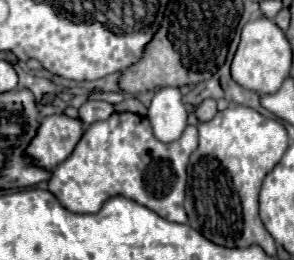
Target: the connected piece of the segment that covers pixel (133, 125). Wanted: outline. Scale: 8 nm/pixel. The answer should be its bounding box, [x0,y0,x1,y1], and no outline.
[48,113,196,223]

